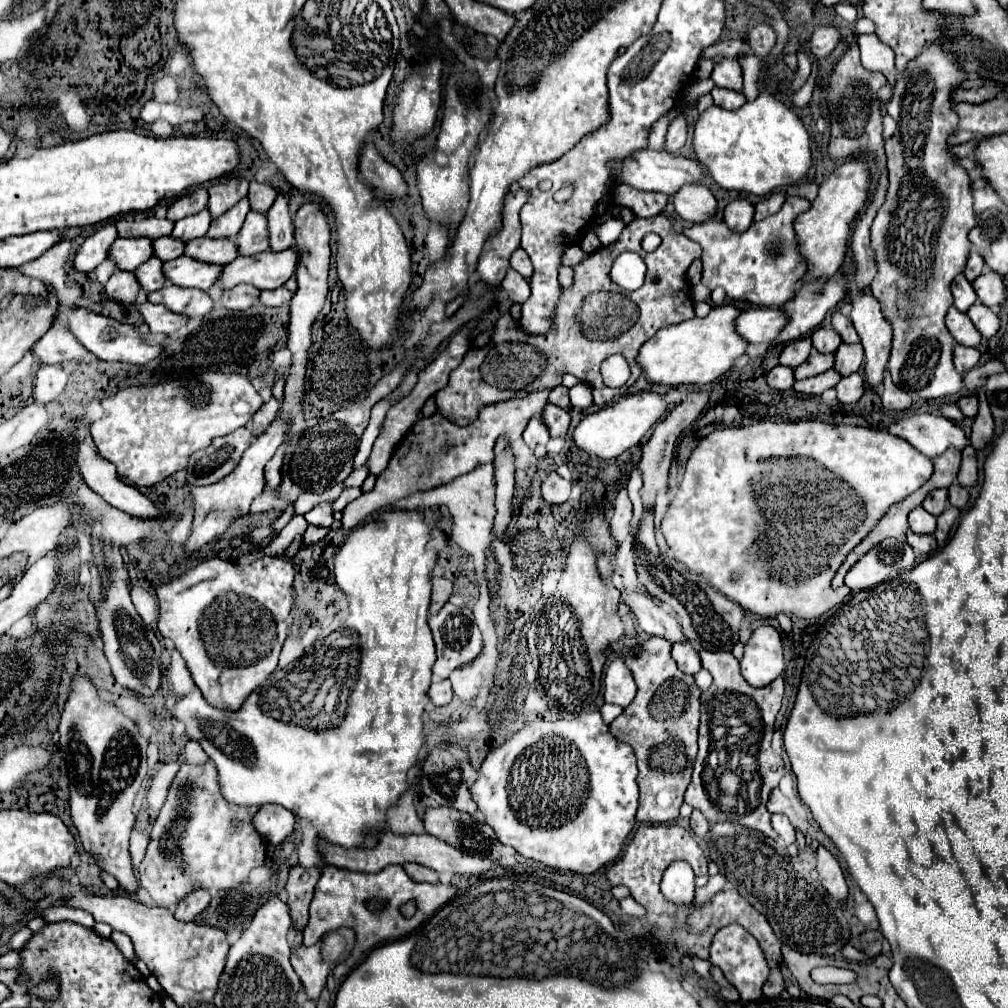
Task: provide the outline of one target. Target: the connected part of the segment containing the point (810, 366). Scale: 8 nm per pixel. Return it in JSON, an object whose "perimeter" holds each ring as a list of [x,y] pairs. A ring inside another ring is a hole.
{"perimeter":[[[813,349],[813,353],[809,355],[809,361],[805,361],[803,365],[799,365],[793,375],[795,375],[795,381],[801,381],[801,379],[813,377],[813,375],[825,373],[831,367],[833,367],[833,355],[831,353],[817,353]]]}

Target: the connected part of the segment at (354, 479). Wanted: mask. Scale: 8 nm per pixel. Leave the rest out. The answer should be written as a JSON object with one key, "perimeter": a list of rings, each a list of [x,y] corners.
{"perimeter":[[[363,465],[361,469],[351,471],[351,475],[345,479],[345,487],[361,487],[363,481],[365,481],[365,477],[369,475],[369,471],[367,471],[365,467],[367,467],[367,465]]]}

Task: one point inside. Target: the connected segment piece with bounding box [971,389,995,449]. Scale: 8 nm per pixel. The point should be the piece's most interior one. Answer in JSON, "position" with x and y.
{"position":[983,428]}

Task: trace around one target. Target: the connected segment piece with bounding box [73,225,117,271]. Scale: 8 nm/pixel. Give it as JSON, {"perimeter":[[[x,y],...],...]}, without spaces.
{"perimeter":[[[105,225],[99,231],[95,231],[77,249],[75,259],[73,259],[73,269],[75,271],[93,271],[101,261],[107,259],[107,251],[115,239],[117,239],[115,225]]]}

